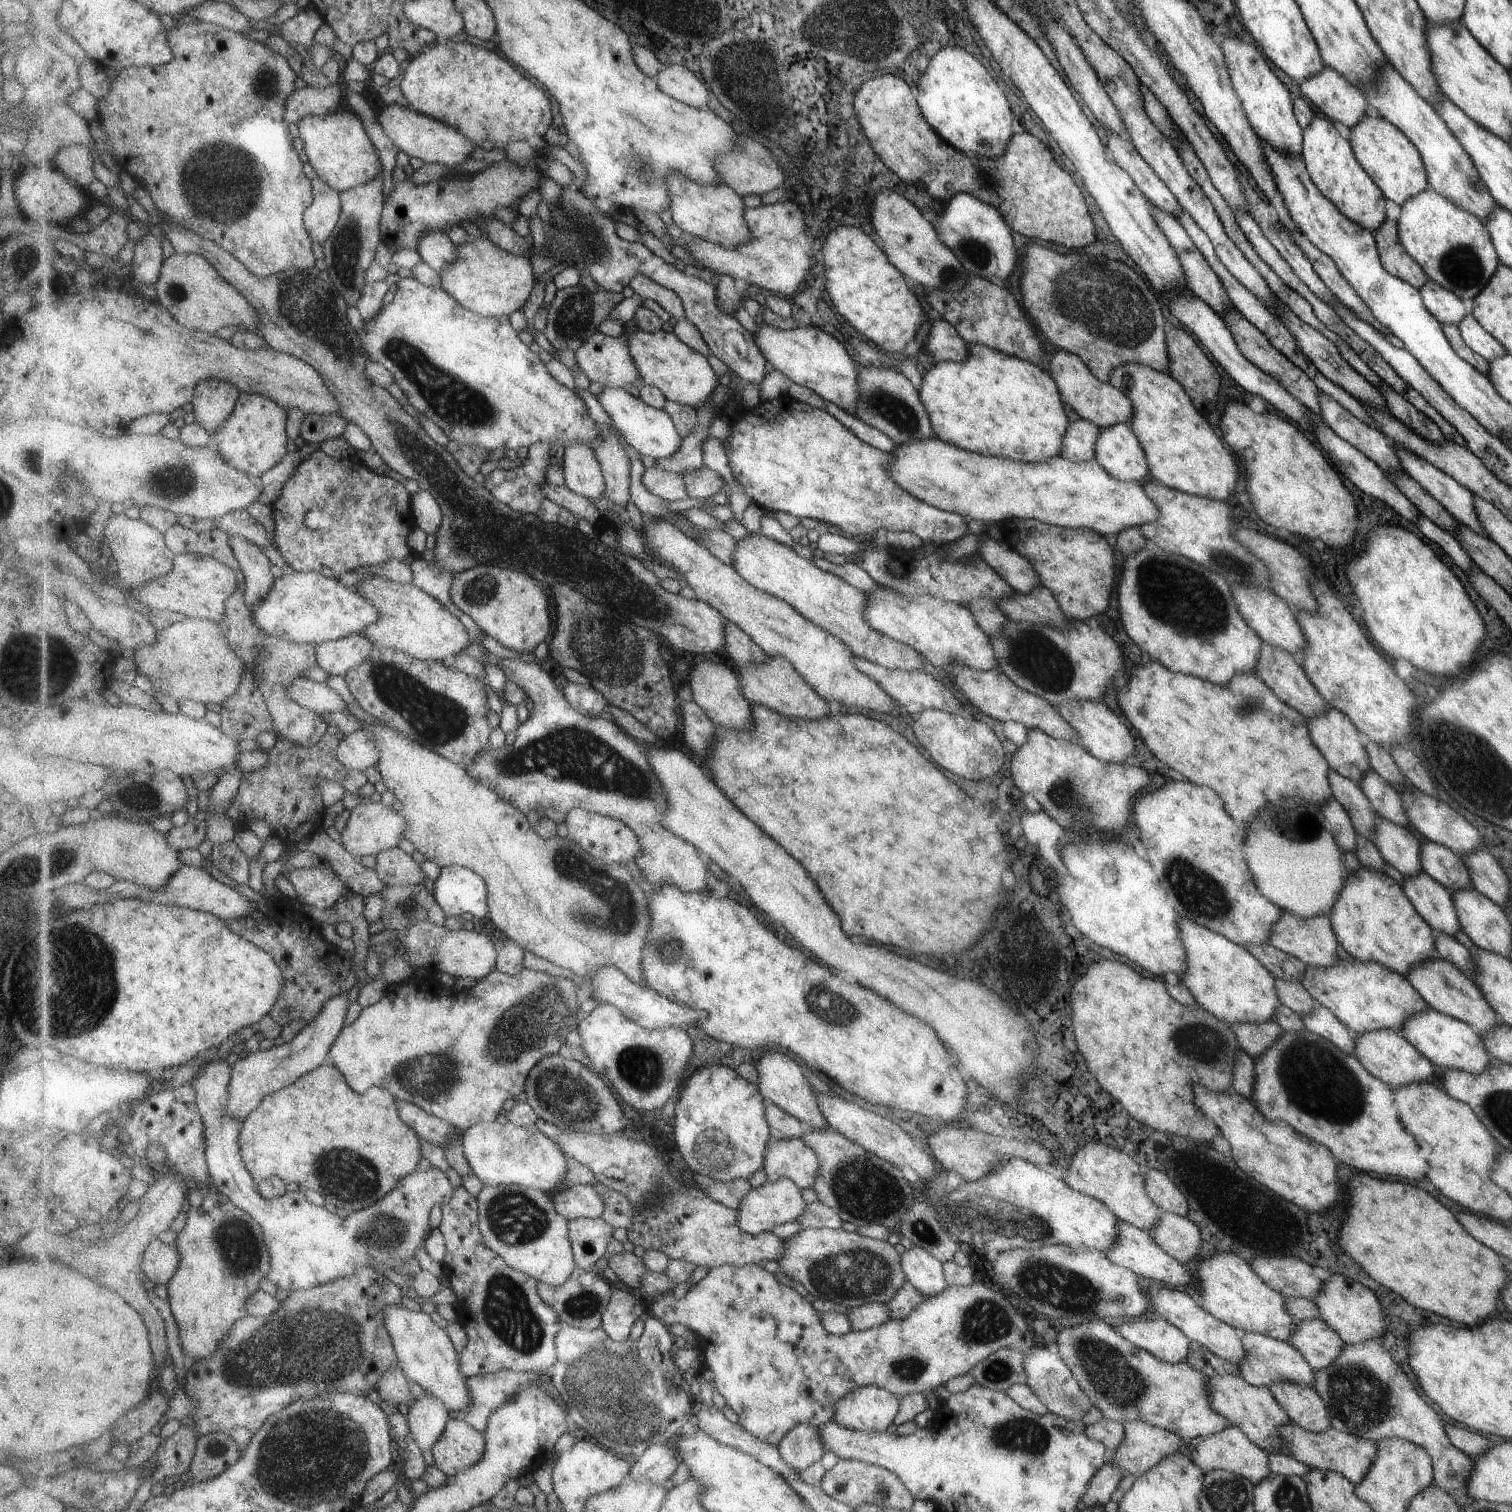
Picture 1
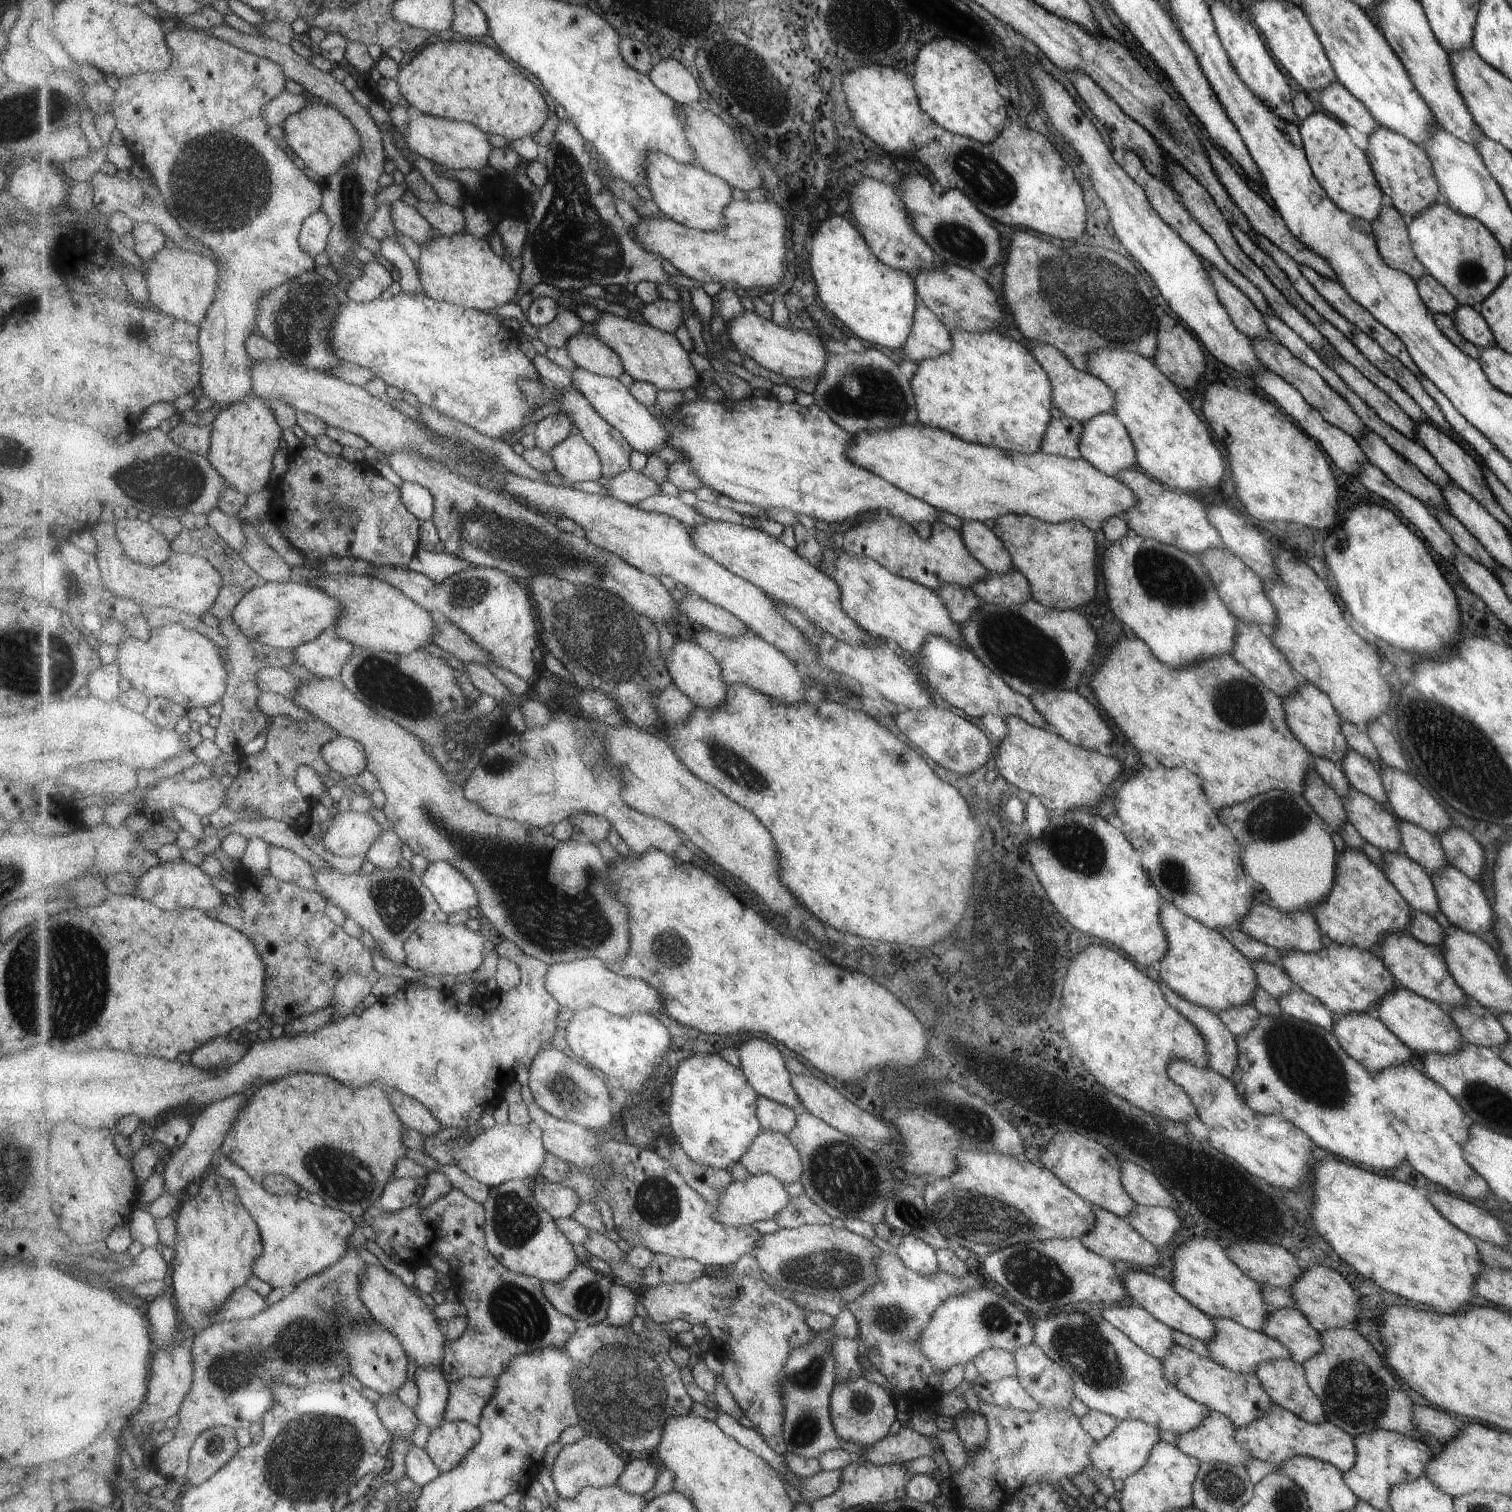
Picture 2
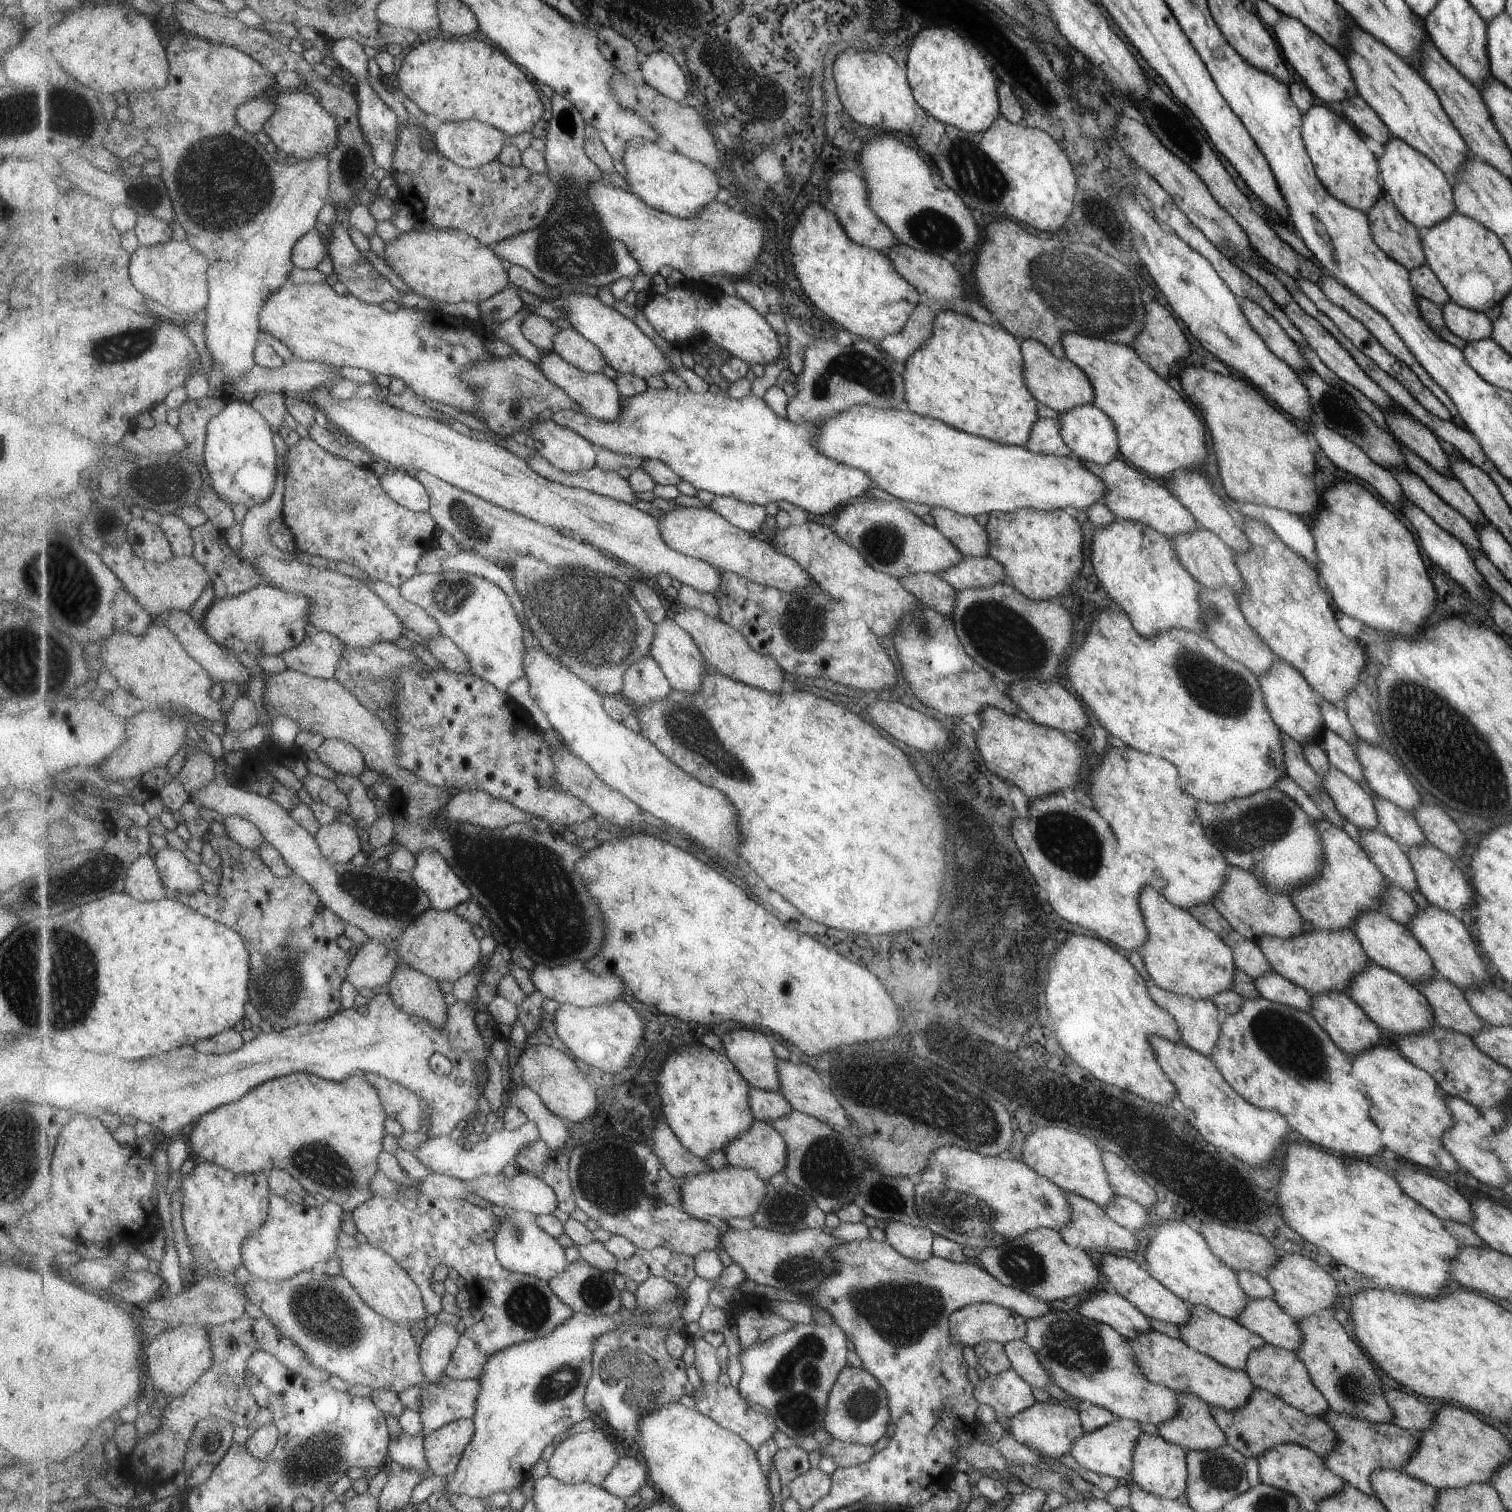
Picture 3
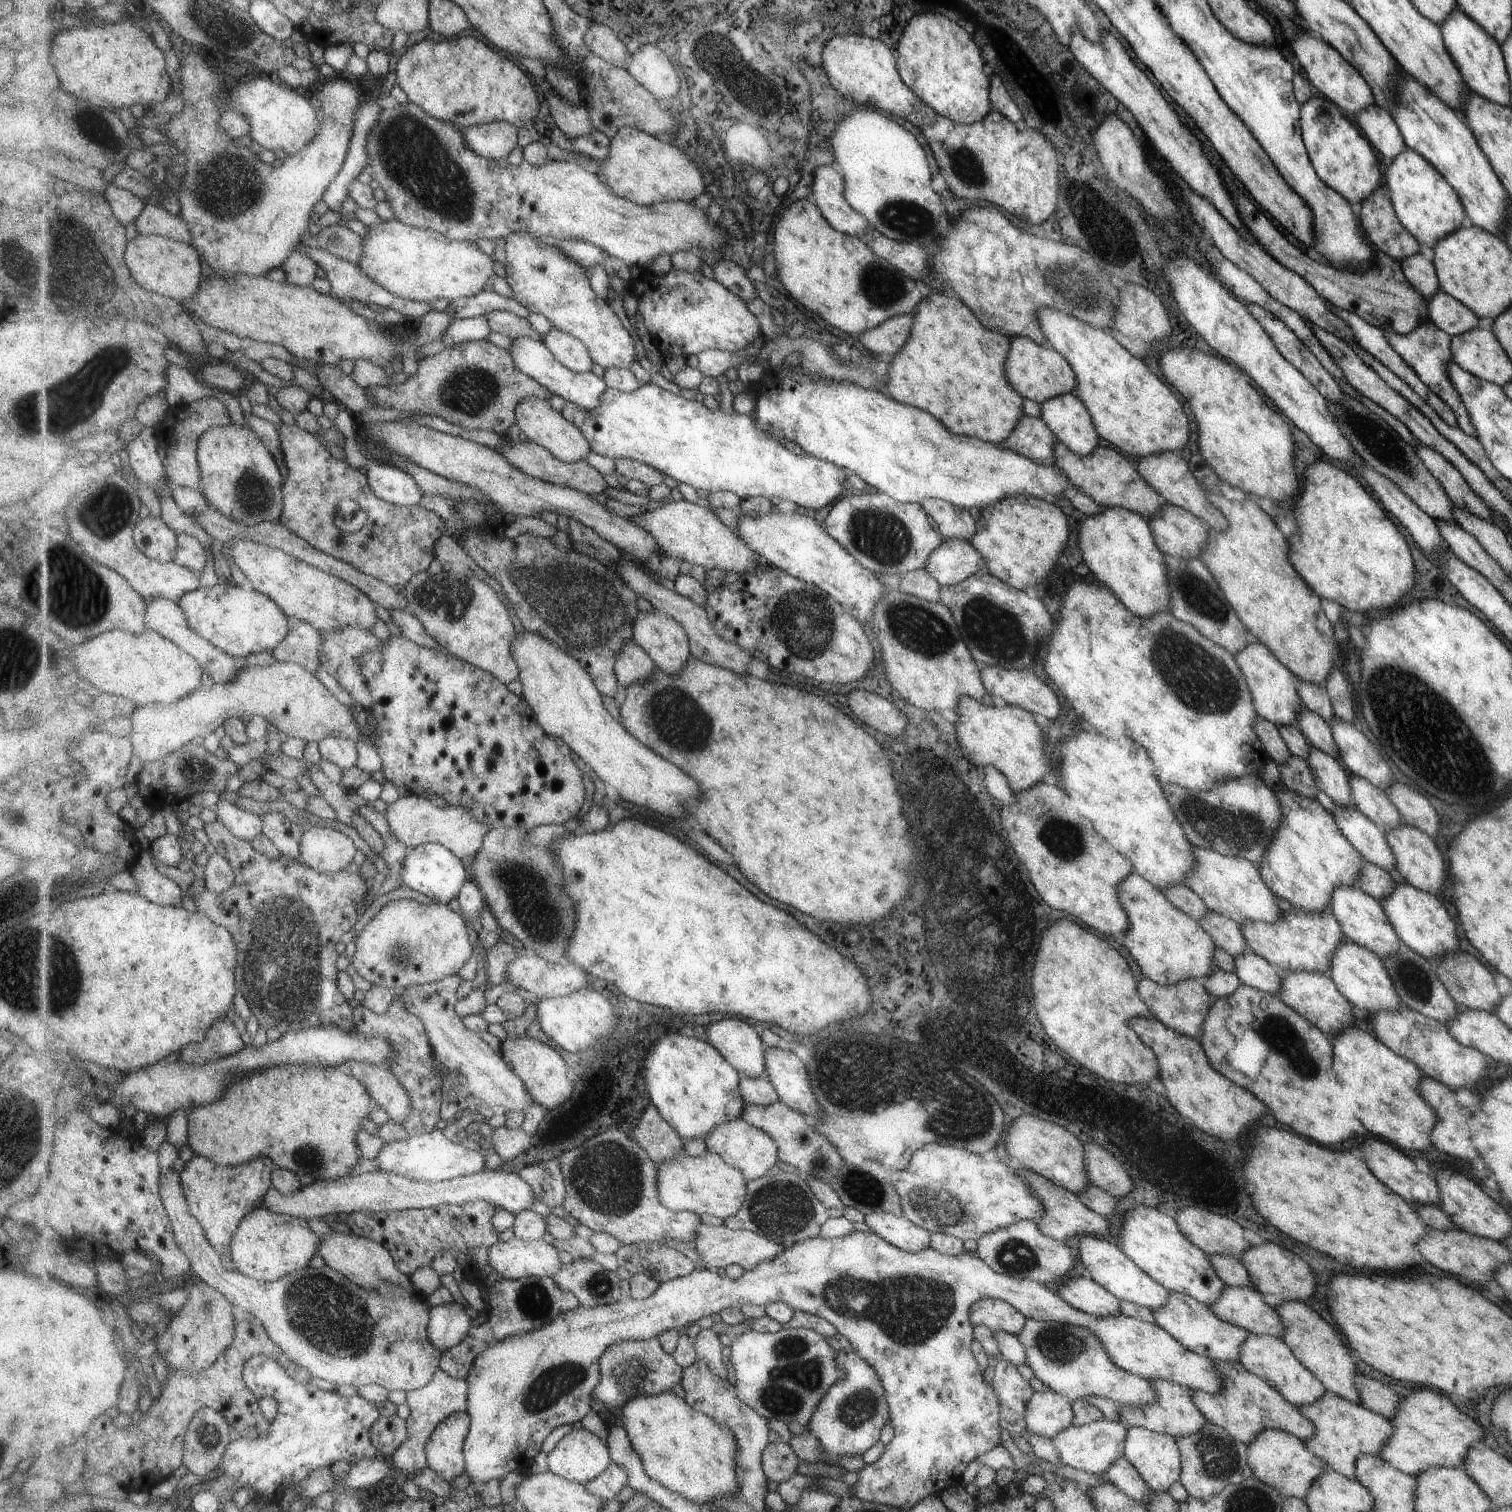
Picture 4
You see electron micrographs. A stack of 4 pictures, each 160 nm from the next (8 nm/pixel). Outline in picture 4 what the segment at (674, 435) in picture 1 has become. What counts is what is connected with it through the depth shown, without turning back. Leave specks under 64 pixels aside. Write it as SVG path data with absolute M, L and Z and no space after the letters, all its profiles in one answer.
M519 337L513 339L510 350L515 359L517 368L535 380L538 380L551 394L560 396L566 403L573 403L593 410L602 403L602 396L607 390L606 380L597 376L595 372L576 373L564 364L561 364L554 352L543 342L531 337Z

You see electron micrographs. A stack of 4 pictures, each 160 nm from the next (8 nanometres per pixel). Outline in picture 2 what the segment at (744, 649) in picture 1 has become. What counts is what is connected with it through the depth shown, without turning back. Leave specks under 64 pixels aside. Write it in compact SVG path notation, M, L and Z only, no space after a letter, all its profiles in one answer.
M685 590L685 596L679 602L682 612L697 627L716 630L730 639L750 633L749 627L729 609L717 606L695 593Z

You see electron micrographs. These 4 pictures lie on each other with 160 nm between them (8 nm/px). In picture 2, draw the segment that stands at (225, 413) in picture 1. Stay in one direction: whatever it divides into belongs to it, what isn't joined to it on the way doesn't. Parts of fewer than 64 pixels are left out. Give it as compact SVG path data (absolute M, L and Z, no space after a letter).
M182 26L166 35L166 43L172 52L173 62L171 66L164 71L147 71L129 75L119 80L120 87L116 91L111 114L115 116L117 128L124 132L126 146L134 155L135 162L141 164L143 169L149 169L156 179L160 191L166 198L170 213L179 221L179 224L182 224L190 237L205 243L205 246L210 247L216 253L215 262L217 262L221 274L220 289L216 292L214 303L210 306L205 320L199 325L201 331L199 344L202 350L201 386L205 395L213 401L214 406L225 408L253 393L253 359L248 353L246 342L253 334L253 326L257 327L258 310L263 294L270 293L289 279L301 276L304 272L315 268L315 258L303 250L299 244L299 237L302 234L303 223L306 222L306 218L314 215L322 208L324 194L320 181L313 180L309 176L308 170L303 170L303 168L297 166L295 161L285 154L285 150L279 147L276 140L269 136L270 126L262 118L263 105L277 98L287 86L288 76L280 64L267 57L260 57L255 53L244 51L234 44L218 39L207 29Z

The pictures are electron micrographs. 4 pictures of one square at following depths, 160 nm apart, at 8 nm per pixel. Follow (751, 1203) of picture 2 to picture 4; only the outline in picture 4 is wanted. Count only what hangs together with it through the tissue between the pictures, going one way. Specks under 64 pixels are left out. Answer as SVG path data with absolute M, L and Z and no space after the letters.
M707 1151L701 1156L679 1155L657 1166L660 1200L672 1211L711 1214L724 1221L734 1216L746 1202L749 1181L738 1168L727 1164L720 1154Z

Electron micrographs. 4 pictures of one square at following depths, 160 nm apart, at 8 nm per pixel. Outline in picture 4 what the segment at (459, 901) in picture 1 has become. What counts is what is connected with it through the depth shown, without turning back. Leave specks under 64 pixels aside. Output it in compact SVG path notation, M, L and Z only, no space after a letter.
M425 843L411 849L404 860L403 884L428 896L433 902L455 904L463 883L469 878L466 862L439 843Z

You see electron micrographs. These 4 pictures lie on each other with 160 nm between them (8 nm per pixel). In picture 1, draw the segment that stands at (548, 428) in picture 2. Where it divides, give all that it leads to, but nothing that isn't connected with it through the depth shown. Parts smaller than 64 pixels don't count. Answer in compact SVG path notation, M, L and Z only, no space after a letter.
M546 442L533 443L529 447L527 460L523 465L514 469L495 469L491 471L484 479L484 485L494 493L495 498L508 504L512 509L520 513L533 513L538 516L543 523L553 523L565 526L565 528L575 529L579 517L567 508L555 501L552 501L543 491L542 484L549 483L546 478L546 472L551 466L554 458L549 455L553 450L552 444Z

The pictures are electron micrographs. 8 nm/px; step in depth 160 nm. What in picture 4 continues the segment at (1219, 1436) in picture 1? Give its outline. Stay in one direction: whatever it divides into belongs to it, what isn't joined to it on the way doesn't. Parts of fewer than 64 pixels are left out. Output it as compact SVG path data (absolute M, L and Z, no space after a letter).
M1151 1379L1151 1386L1157 1393L1155 1403L1144 1405L1116 1405L1119 1414L1119 1423L1123 1424L1127 1430L1130 1427L1143 1427L1147 1430L1163 1433L1172 1437L1187 1436L1192 1432L1198 1431L1199 1427L1207 1420L1200 1410L1195 1406L1191 1398L1191 1392L1185 1386L1172 1383L1161 1379Z

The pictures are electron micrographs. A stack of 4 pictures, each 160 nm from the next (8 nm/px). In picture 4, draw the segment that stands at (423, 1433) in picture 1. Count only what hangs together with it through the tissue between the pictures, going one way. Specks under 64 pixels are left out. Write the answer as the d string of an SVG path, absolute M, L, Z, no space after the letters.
M459 1302L437 1305L430 1310L428 1335L443 1351L457 1346L469 1334L471 1327L471 1318Z

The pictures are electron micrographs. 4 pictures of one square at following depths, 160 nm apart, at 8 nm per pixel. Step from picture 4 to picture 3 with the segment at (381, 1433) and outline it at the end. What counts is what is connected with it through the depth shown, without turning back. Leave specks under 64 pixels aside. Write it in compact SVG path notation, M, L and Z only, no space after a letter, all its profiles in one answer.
M405 1431L391 1437L390 1432L388 1452L390 1458L397 1464L397 1468L417 1469L426 1477L431 1474L425 1456L424 1439L425 1437L409 1434Z

